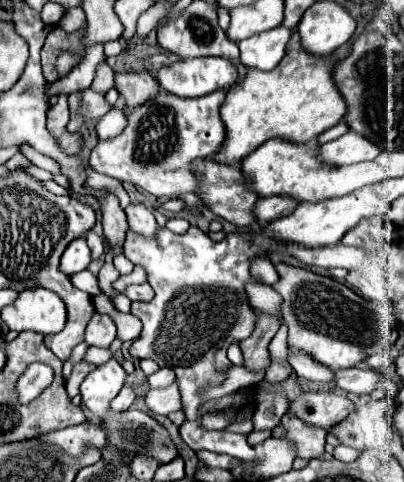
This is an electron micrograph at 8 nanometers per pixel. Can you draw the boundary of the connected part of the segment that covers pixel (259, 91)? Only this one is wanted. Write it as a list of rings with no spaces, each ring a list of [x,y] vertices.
[[[294,29],[291,35],[293,37],[287,45],[287,53],[273,71],[249,69],[249,81],[241,81],[227,91],[227,99],[221,105],[221,119],[227,135],[223,147],[219,147],[215,153],[217,163],[233,165],[267,139],[309,143],[343,119],[345,101],[331,77],[333,61],[307,57],[307,53],[299,49],[297,30]]]

